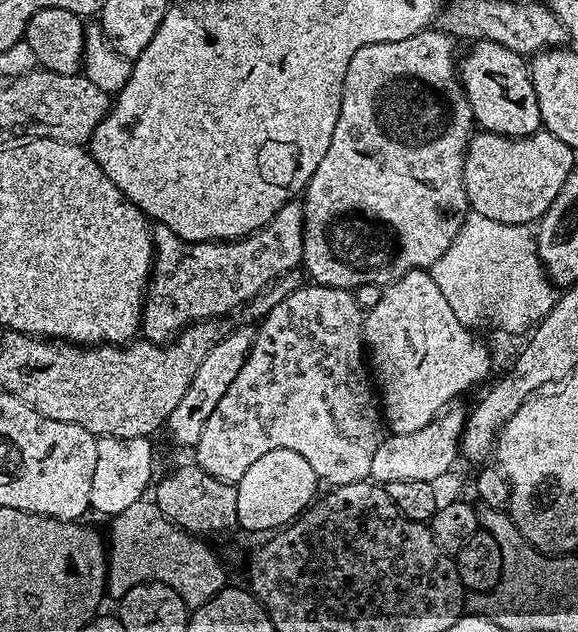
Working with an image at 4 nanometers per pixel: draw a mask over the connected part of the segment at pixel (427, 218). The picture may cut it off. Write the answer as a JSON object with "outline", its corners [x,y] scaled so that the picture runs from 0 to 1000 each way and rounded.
{"outline":[[[734,46],[713,59],[699,59],[699,65],[630,71],[612,85],[609,97],[602,97],[602,116],[595,122],[588,160],[588,185],[574,210],[574,229],[567,229],[567,242],[561,242],[554,261],[547,261],[547,274],[540,274],[536,290],[526,304],[526,394],[521,421],[542,446],[562,454],[600,457],[645,448],[673,451],[699,438],[699,432],[708,429],[749,424],[751,416],[761,413],[761,407],[768,407],[775,388],[782,388],[782,381],[792,373],[792,364],[803,351],[799,339],[810,328],[803,293],[803,255],[806,236],[813,231],[813,222],[824,207],[824,196],[813,163],[799,142],[789,87],[785,93],[785,68],[789,70],[787,57],[775,55],[770,49]]]}

